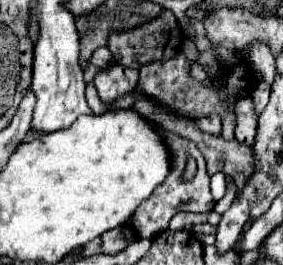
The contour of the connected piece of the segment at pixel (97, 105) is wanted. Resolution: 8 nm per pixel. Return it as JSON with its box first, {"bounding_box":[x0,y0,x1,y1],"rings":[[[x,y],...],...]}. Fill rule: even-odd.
{"bounding_box":[85,82,108,115],"rings":[[[92,82],[86,84],[85,97],[93,114],[100,115],[108,110],[108,105],[100,100],[97,90]]]}

